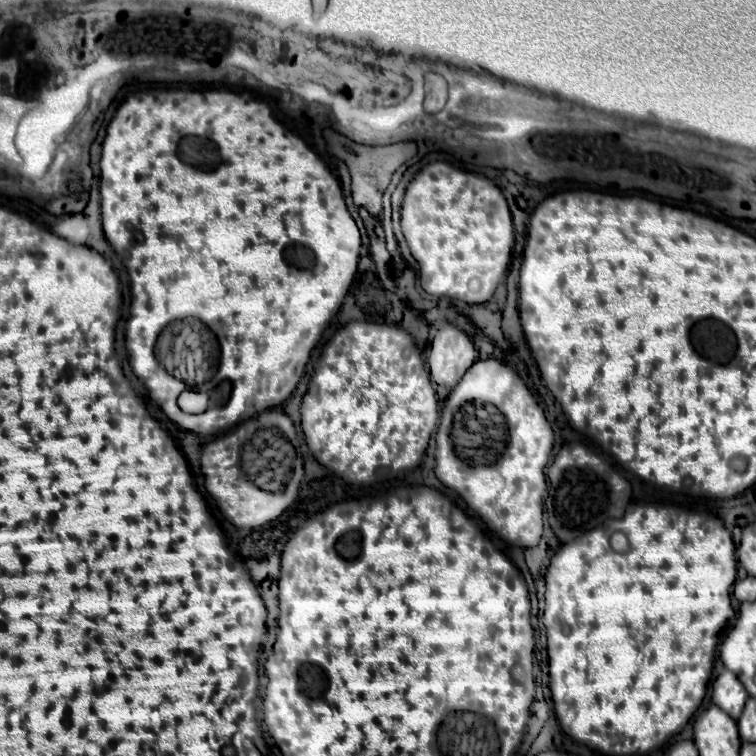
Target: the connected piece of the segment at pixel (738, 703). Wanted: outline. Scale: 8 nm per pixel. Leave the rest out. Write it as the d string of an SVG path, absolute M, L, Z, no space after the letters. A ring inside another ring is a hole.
M723 669L719 673L719 677L713 681L713 703L723 707L723 711L727 711L733 719L739 719L741 711L743 711L743 703L747 701L747 691L743 687L743 683L737 679L735 673Z

